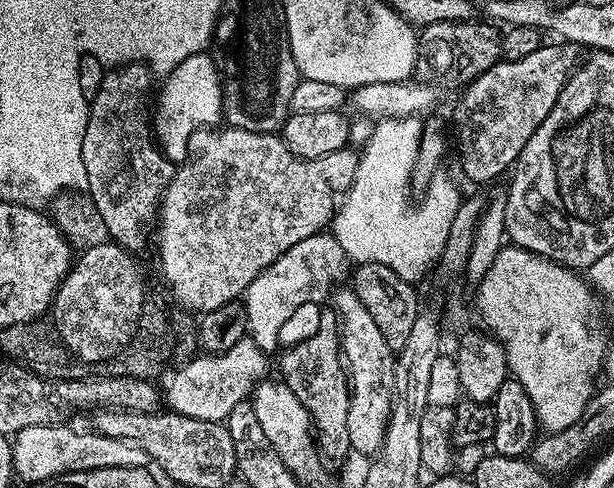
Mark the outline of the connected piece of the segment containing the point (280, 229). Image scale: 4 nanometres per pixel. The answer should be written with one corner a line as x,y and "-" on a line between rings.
208,127
206,129
196,129
194,135
192,135
189,139
189,143
187,144
187,151
189,154
189,159
182,162
182,164
176,168
173,179
169,183
169,187
163,193
161,208
157,214
157,226
159,225
159,273
161,276
163,276
163,281
165,284
167,284
167,289
169,292
171,292
172,299
175,300
177,304
184,305
184,307
187,309
196,309
196,314
199,315
213,311
217,307
221,307
230,301
242,298
244,294
246,294
249,286
251,286
253,283
253,279
257,279
259,272
265,267
272,265
272,263
275,262
281,255
285,255
285,251
289,251
289,247
293,247
297,243
301,243
301,239
309,239
311,236
313,236
314,233
324,232
324,230
326,230
328,226
332,224
332,217
335,214
337,202
340,200
341,195
345,194
347,189
353,183
357,160
356,150
354,148
348,147
342,149
341,151
333,151
329,155
321,155
317,159
309,159
307,161
303,157
293,156
289,151
289,147
285,142
283,142
282,136
273,133
254,133
253,131
245,131
244,129
232,129
230,127

